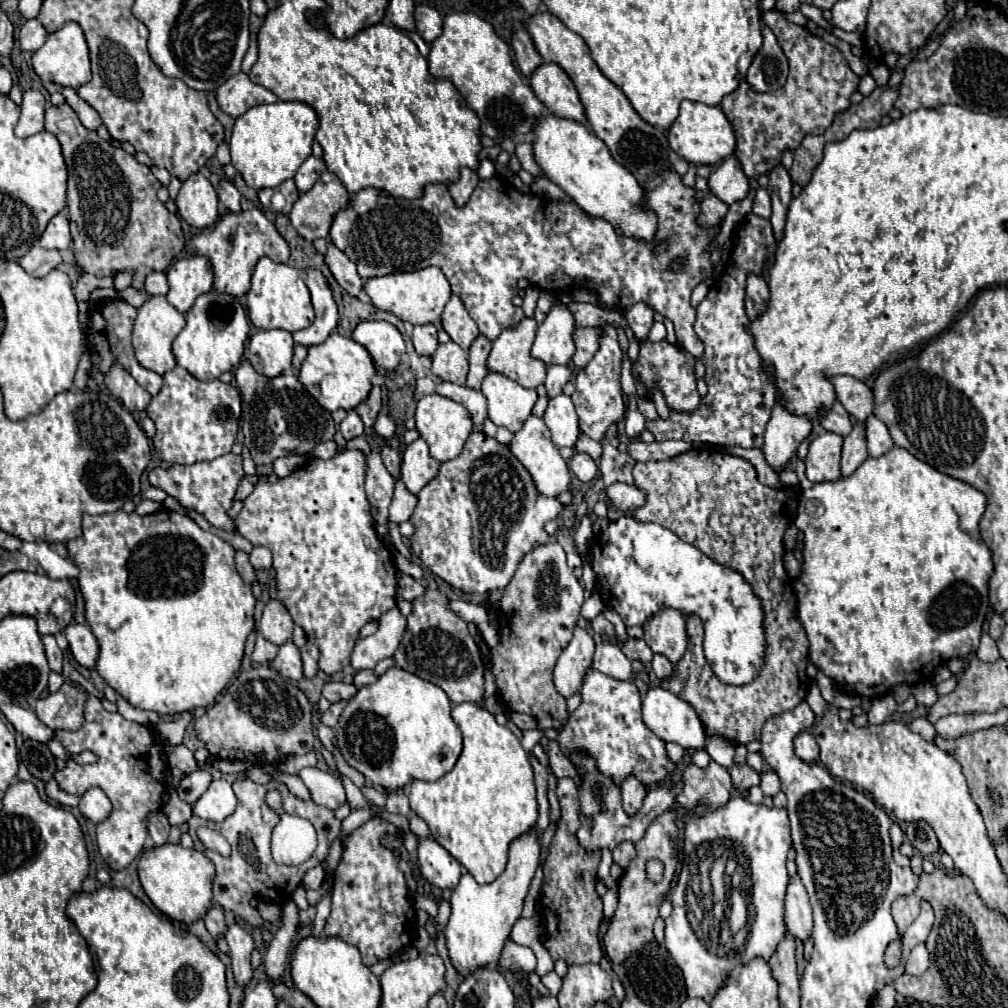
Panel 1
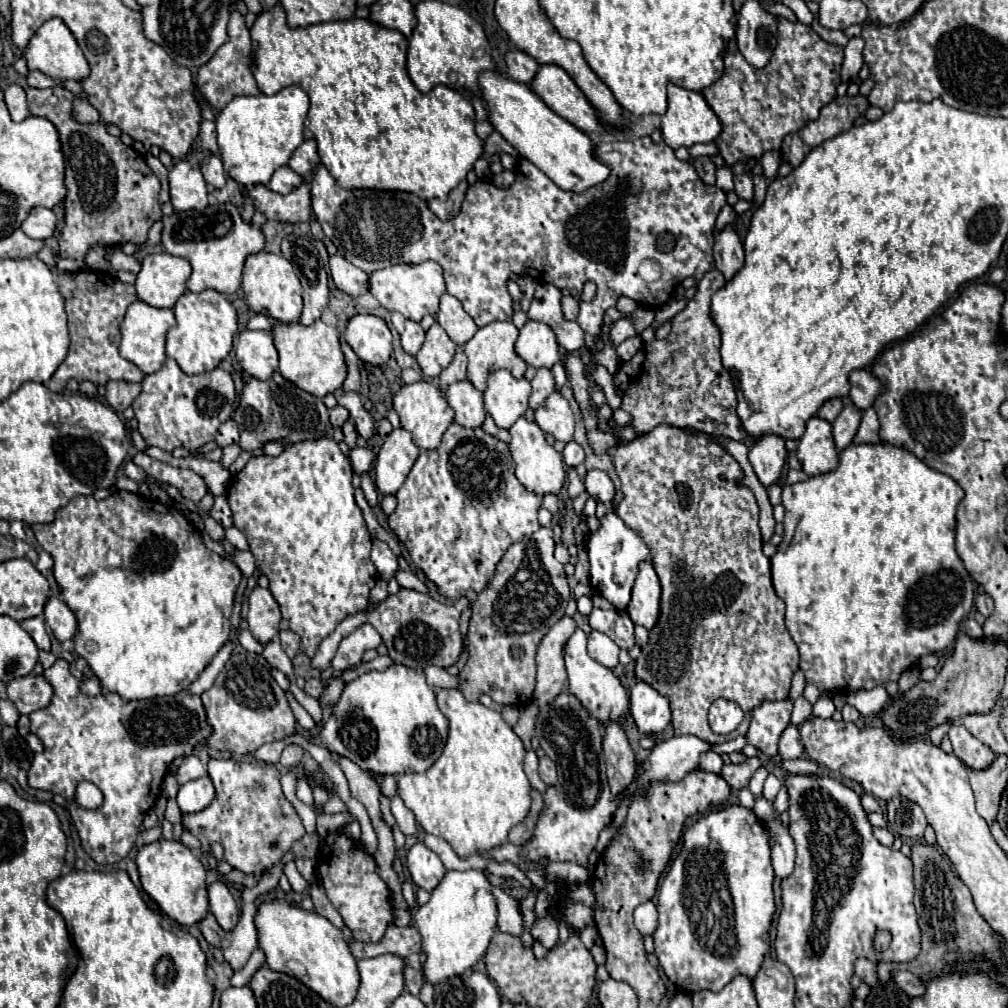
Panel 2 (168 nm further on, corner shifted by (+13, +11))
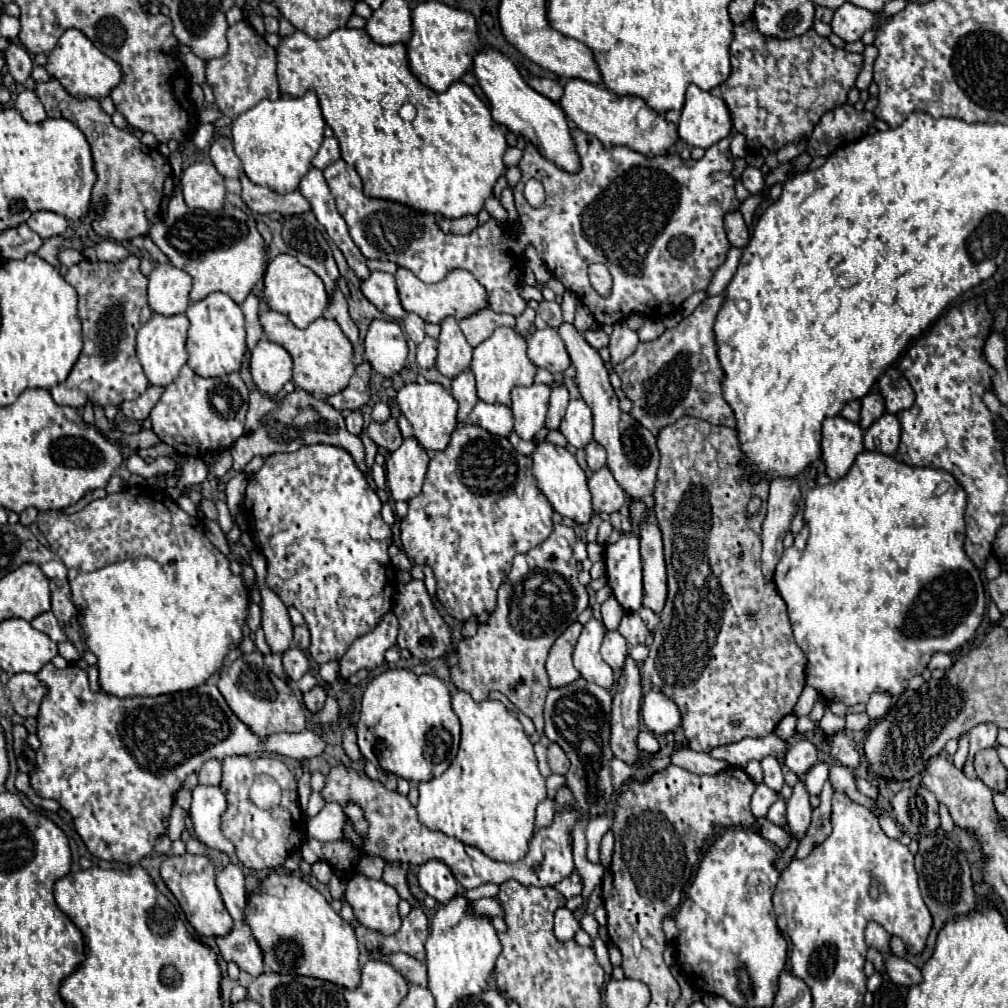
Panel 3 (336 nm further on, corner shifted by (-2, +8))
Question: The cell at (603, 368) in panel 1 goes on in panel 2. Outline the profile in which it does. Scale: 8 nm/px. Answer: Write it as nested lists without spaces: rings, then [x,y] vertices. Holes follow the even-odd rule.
[[[638,137],[634,141],[602,141],[594,145],[594,155],[610,169],[610,175],[606,181],[582,193],[560,189],[530,163],[530,175],[516,171],[516,179],[508,189],[498,189],[492,183],[472,185],[460,213],[452,221],[440,221],[428,209],[426,201],[414,193],[342,189],[330,171],[324,165],[318,165],[312,177],[312,213],[322,225],[324,233],[338,247],[338,253],[366,273],[374,273],[396,263],[418,265],[428,259],[440,263],[448,293],[464,305],[466,313],[476,321],[478,327],[492,321],[512,321],[514,301],[506,289],[512,273],[530,275],[538,283],[552,283],[558,289],[568,289],[570,295],[580,303],[580,315],[576,321],[586,333],[586,347],[594,349],[594,341],[600,335],[602,317],[606,309],[614,307],[620,297],[630,297],[640,307],[656,311],[670,301],[674,287],[678,287],[686,277],[700,281],[706,271],[714,269],[714,223],[720,209],[726,205],[726,193],[716,185],[706,185],[698,177],[692,163],[676,159],[674,151],[664,141],[654,143],[650,137]],[[644,259],[660,263],[662,277],[658,281],[648,283],[640,277],[638,267]],[[586,281],[594,281],[598,285],[596,299],[590,303],[580,299],[582,285]]]

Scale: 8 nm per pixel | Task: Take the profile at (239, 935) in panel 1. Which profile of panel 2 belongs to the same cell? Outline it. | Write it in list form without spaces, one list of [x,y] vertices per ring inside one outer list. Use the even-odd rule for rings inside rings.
[[[214,881],[208,887],[208,899],[210,899],[210,913],[216,917],[220,927],[226,931],[234,929],[240,911],[236,907],[236,901],[234,901],[230,889],[226,887],[226,883]]]

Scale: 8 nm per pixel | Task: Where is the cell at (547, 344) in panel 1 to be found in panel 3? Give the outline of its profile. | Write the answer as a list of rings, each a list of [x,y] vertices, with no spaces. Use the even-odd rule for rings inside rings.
[[[555,328],[537,330],[527,340],[527,356],[535,366],[545,368],[551,374],[563,374],[571,364],[565,344]]]

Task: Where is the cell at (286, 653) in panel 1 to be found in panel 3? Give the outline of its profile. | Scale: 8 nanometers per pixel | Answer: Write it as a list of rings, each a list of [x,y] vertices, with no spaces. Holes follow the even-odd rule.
[[[289,648],[283,652],[283,668],[291,678],[291,672],[309,672],[309,659],[299,648]]]

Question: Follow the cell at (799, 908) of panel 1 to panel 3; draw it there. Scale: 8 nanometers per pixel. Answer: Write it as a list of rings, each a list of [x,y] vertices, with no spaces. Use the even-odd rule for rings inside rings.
[[[797,782],[793,788],[793,796],[787,802],[787,814],[785,814],[785,824],[789,832],[797,838],[803,840],[805,832],[811,822],[811,804],[809,804],[809,794],[803,788],[803,782]]]

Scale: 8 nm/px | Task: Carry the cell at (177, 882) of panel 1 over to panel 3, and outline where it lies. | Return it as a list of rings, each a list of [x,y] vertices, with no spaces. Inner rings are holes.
[[[203,854],[197,856],[167,856],[161,864],[161,878],[167,884],[167,888],[177,898],[179,906],[183,908],[189,924],[197,930],[201,936],[225,936],[233,928],[233,918],[223,906],[223,900],[219,896],[217,884],[215,884],[215,868],[211,860]],[[189,862],[189,866],[187,866]],[[185,864],[185,866],[183,866]]]

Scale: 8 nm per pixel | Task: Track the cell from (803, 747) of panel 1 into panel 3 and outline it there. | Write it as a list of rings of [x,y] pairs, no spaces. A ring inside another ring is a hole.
[[[799,738],[793,742],[793,746],[785,754],[785,764],[797,774],[803,776],[809,772],[811,766],[817,764],[817,748],[811,740]]]

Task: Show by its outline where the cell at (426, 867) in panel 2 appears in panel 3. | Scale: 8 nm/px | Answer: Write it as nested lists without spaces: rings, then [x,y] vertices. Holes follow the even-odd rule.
[[[429,860],[419,866],[419,884],[423,892],[433,896],[437,902],[447,902],[459,892],[459,884],[453,872],[441,860]]]

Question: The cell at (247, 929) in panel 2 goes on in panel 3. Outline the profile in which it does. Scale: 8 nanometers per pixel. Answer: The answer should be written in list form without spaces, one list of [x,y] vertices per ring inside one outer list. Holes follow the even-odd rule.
[[[247,922],[235,926],[227,936],[219,936],[217,946],[221,956],[227,962],[233,960],[243,972],[249,972],[251,976],[263,974],[263,952],[255,936],[251,936],[251,928],[247,928]]]

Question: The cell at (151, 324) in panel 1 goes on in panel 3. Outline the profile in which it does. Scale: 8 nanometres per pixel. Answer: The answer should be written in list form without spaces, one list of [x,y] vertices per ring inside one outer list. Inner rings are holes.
[[[153,314],[151,320],[139,328],[135,352],[151,384],[155,386],[171,384],[171,380],[175,380],[179,370],[187,362],[187,350],[185,350],[187,328],[189,328],[189,320],[185,314],[175,314],[175,316]]]

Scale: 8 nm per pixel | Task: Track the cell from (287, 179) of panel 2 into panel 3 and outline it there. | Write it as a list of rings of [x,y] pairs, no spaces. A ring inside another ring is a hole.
[[[311,168],[299,182],[299,192],[311,202],[313,212],[317,214],[317,220],[321,226],[325,226],[329,238],[339,246],[339,250],[343,252],[347,264],[351,266],[351,270],[355,270],[355,274],[363,280],[369,276],[367,266],[363,264],[365,258],[359,252],[359,248],[353,244],[349,232],[347,232],[347,224],[341,218],[341,214],[337,212],[335,204],[333,204],[333,196],[327,188],[327,182],[321,174],[321,170]]]

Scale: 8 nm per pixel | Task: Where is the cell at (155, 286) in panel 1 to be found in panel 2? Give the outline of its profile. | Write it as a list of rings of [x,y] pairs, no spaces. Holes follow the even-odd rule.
[[[116,249],[112,255],[108,255],[108,263],[114,271],[132,271],[132,273],[140,271],[140,263],[134,257],[122,253],[120,249]]]

